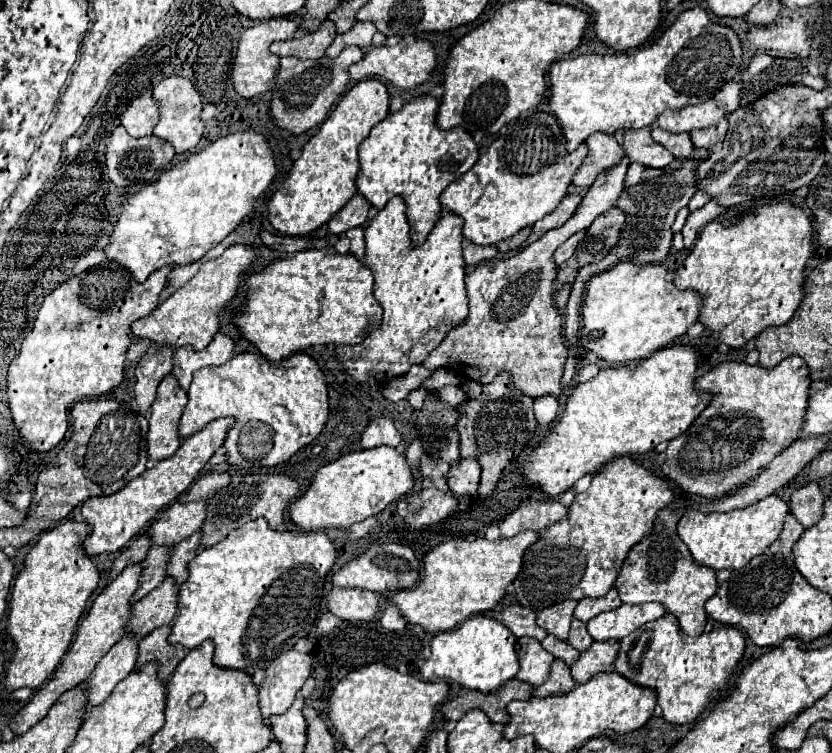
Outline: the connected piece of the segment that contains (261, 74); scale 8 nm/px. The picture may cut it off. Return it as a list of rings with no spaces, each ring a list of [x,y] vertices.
[[[271,18],[271,20],[261,20],[259,24],[251,26],[241,34],[241,42],[233,60],[233,84],[239,96],[243,98],[253,98],[257,94],[269,92],[275,86],[277,72],[279,72],[279,56],[271,54],[269,46],[277,40],[291,40],[297,34],[297,24],[291,18]]]

